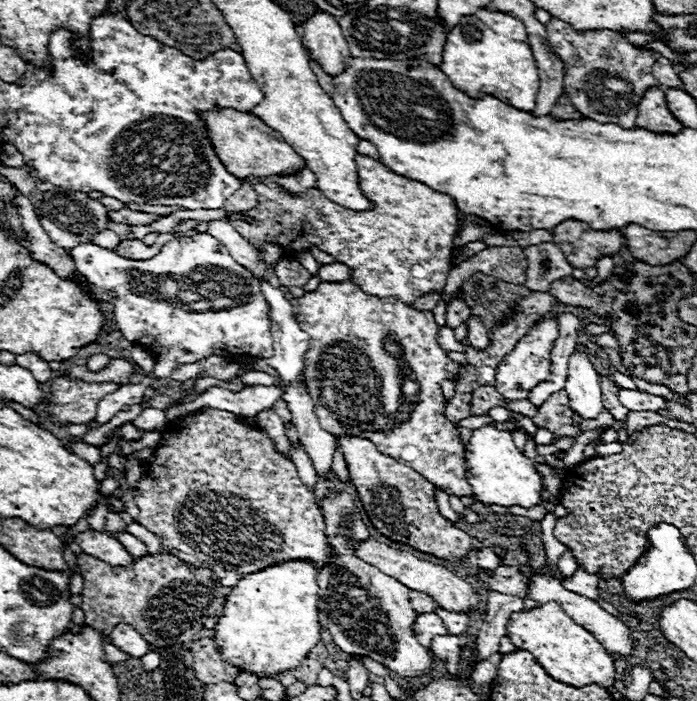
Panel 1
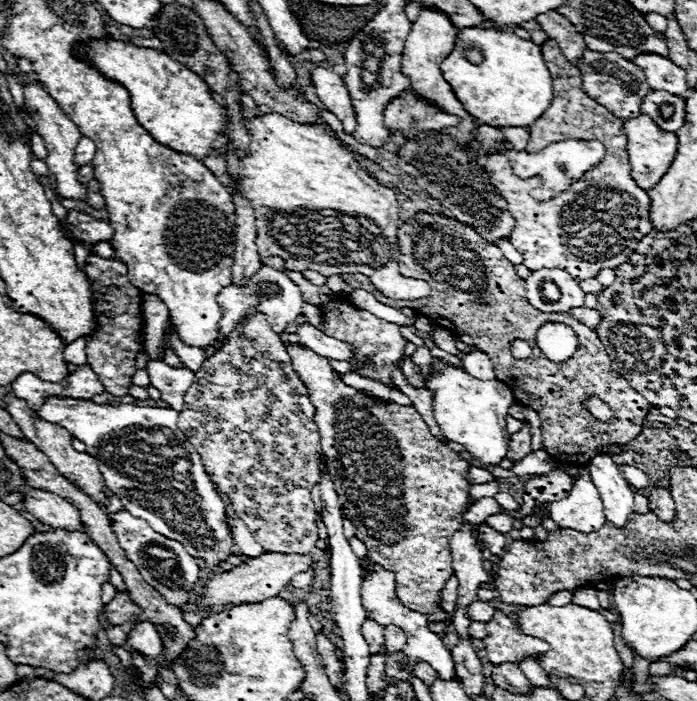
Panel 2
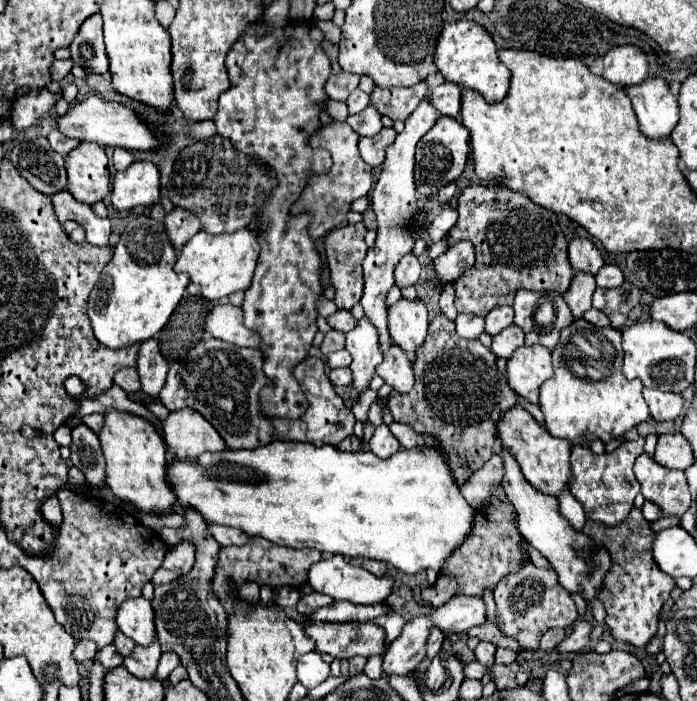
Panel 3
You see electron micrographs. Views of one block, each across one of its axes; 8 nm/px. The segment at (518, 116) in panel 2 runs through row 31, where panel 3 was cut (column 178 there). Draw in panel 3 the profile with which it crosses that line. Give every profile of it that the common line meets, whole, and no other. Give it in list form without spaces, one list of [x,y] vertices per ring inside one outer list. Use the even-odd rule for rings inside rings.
[[[276,440],[266,446],[260,446],[256,450],[226,450],[222,454],[202,454],[196,460],[174,460],[172,466],[168,466],[168,482],[172,484],[180,508],[194,506],[208,524],[222,524],[222,526],[234,526],[244,530],[248,536],[262,536],[266,540],[272,540],[274,544],[284,544],[292,548],[314,548],[322,554],[342,554],[350,558],[370,558],[370,560],[382,560],[392,564],[394,568],[402,570],[404,574],[418,574],[428,568],[434,568],[440,572],[444,566],[444,560],[452,556],[452,552],[470,536],[472,532],[472,520],[474,520],[474,508],[464,500],[460,494],[460,486],[456,486],[456,480],[452,480],[452,472],[448,470],[448,460],[438,448],[426,448],[426,446],[416,446],[416,448],[400,448],[396,454],[390,458],[382,460],[374,456],[370,450],[360,450],[360,452],[342,452],[336,446],[330,444],[310,444],[310,442],[286,442],[286,440]]]

